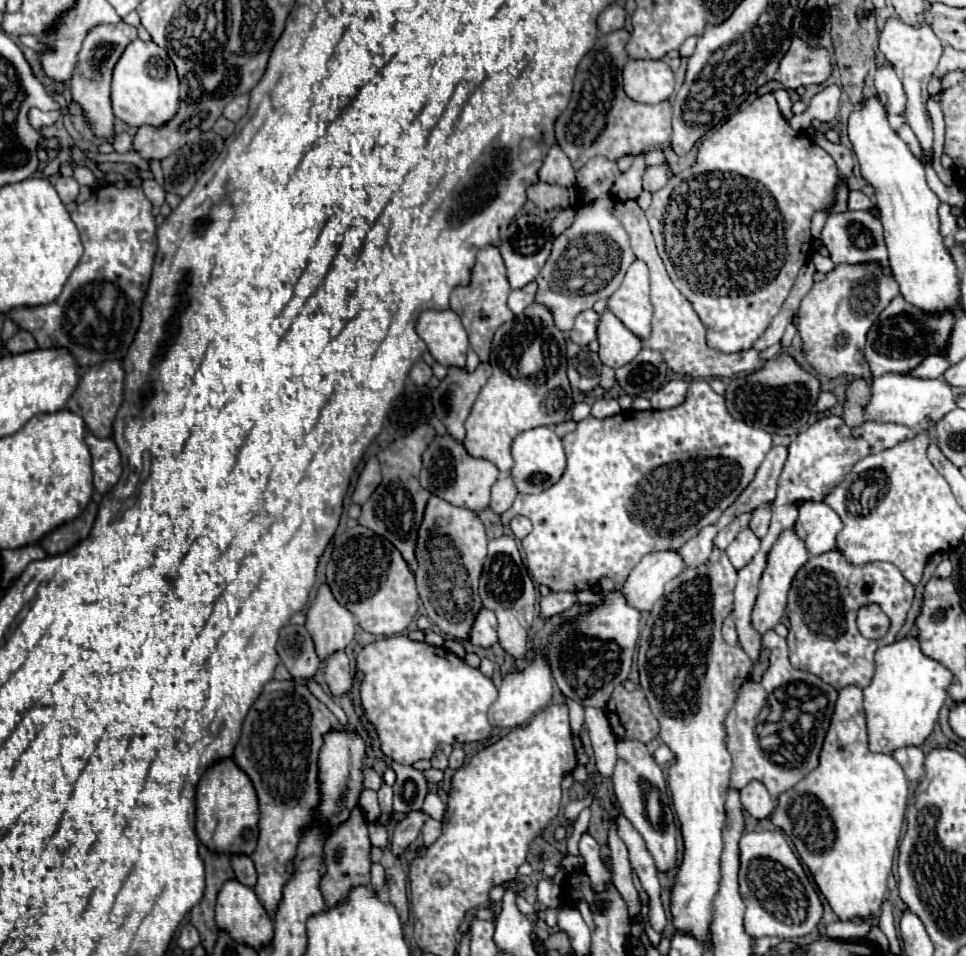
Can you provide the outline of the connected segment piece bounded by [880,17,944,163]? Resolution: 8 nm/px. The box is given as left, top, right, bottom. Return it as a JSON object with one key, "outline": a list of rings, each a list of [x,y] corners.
{"outline":[[[890,17],[890,19],[886,19],[886,25],[880,31],[880,51],[894,65],[894,69],[898,71],[898,75],[902,78],[904,92],[907,96],[906,123],[912,127],[912,131],[916,133],[916,137],[920,141],[924,161],[932,163],[932,159],[934,159],[934,151],[932,151],[934,133],[932,133],[930,113],[926,109],[926,101],[930,97],[926,85],[936,71],[938,59],[944,51],[944,43],[934,33],[930,21],[922,21],[920,25],[908,25],[900,17]]]}

